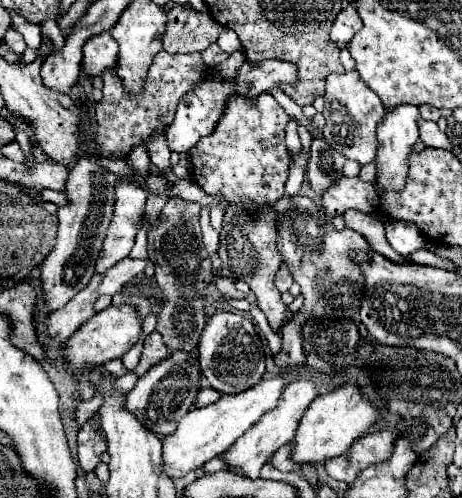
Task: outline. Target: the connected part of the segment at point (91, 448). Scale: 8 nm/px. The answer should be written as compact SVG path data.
M88 420L78 432L78 462L84 472L92 472L100 464L100 454L106 452L106 436L94 426L100 426L96 420Z

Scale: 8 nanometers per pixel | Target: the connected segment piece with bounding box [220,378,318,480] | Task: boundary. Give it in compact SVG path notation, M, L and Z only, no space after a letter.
M294 378L292 382L286 384L286 388L282 390L282 396L276 404L274 410L266 412L244 436L240 436L240 440L236 440L232 444L232 448L228 448L228 452L224 452L224 456L220 456L232 470L240 470L242 476L246 478L260 478L260 470L262 466L268 462L268 458L272 458L272 454L288 444L294 438L294 432L298 428L300 416L304 414L304 410L310 406L310 402L318 396L316 386L308 380L308 378Z

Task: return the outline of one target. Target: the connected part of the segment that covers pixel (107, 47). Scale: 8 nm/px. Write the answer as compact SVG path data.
M110 32L92 36L82 46L82 70L86 76L102 76L102 72L112 70L116 64L116 42Z

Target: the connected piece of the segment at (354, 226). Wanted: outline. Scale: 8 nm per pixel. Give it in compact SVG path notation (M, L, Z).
M354 210L344 212L342 218L344 218L344 222L346 222L346 226L350 230L356 230L358 234L362 234L366 238L366 242L370 244L370 248L374 252L378 252L378 254L382 254L386 258L392 258L398 264L414 264L409 259L398 256L392 250L392 246L384 240L384 226L382 226L382 222L378 218L374 218L370 214L364 214L364 212L354 212Z

